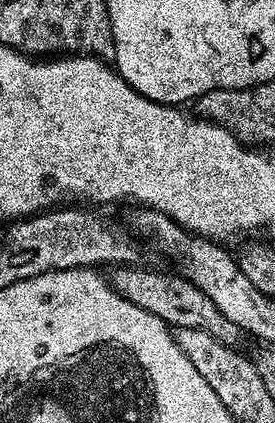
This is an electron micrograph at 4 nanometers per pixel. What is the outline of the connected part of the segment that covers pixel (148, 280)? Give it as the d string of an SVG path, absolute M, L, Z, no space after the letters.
M113 266L112 275L110 274L113 291L134 305L146 309L151 315L156 315L161 321L167 323L169 328L185 327L186 329L205 330L206 333L210 333L211 337L217 338L228 347L237 346L237 342L242 337L241 327L234 321L230 321L218 309L218 305L214 305L214 301L210 301L210 297L206 297L206 293L198 289L198 285L194 285L179 273L163 275L160 271L147 271L146 268L140 266Z

